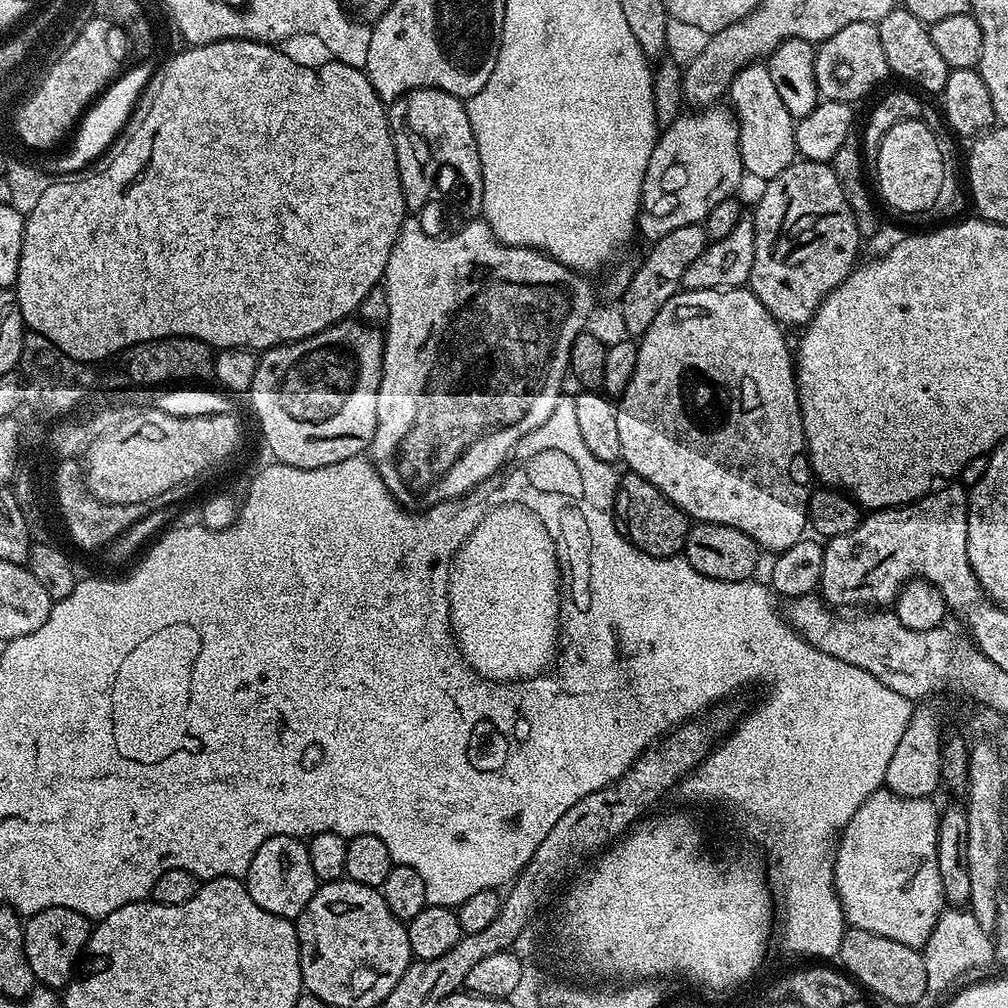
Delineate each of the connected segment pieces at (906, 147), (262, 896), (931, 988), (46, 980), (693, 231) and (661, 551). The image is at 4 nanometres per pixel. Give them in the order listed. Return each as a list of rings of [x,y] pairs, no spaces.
[[[923,119],[898,122],[886,138],[882,138],[882,146],[878,150],[878,158],[874,161],[876,168],[876,184],[880,187],[880,196],[896,212],[924,212],[935,209],[945,187],[944,152],[936,141],[936,136],[924,125]]]
[[[271,836],[262,842],[262,846],[258,846],[248,867],[246,883],[250,898],[254,898],[262,910],[270,910],[270,914],[295,921],[318,887],[314,866],[310,866],[307,843],[295,836]]]
[[[960,906],[949,907],[946,914],[937,918],[936,927],[922,947],[928,992],[944,992],[959,976],[984,968],[988,963],[991,965],[994,960],[992,941],[993,937],[984,932],[970,911]]]
[[[47,908],[35,912],[24,920],[24,945],[26,958],[30,962],[30,970],[41,985],[53,990],[60,990],[73,979],[72,967],[76,959],[81,959],[87,949],[90,935],[90,921],[81,912],[69,908]]]
[[[703,223],[690,226],[678,226],[678,230],[670,230],[670,234],[661,236],[651,245],[652,248],[644,256],[644,261],[628,277],[628,285],[624,287],[620,300],[620,320],[629,337],[639,338],[646,330],[650,330],[650,322],[654,322],[658,310],[675,292],[681,291],[680,279],[686,274],[686,266],[702,254],[710,241],[704,232]]]
[[[625,471],[624,477],[619,477],[616,496],[616,525],[624,537],[646,554],[654,558],[670,558],[680,556],[684,544],[688,541],[690,518],[666,494],[662,494],[653,484],[646,482],[646,478],[637,472]]]

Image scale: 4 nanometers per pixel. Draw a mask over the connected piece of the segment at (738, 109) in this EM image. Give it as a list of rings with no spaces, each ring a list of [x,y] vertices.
[[[760,62],[747,64],[741,72],[732,77],[726,96],[727,99],[732,99],[730,108],[735,115],[736,125],[740,127],[740,153],[745,173],[749,177],[757,176],[760,182],[773,180],[778,174],[782,174],[782,170],[786,170],[786,166],[790,166],[792,161],[797,159],[798,153],[796,151],[796,120],[790,114],[790,110],[786,110],[782,98],[778,98],[778,90],[774,87],[774,81],[771,80],[767,67]]]

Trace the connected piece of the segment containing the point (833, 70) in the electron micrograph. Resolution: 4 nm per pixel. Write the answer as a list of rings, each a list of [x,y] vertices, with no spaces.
[[[854,22],[850,26],[842,26],[838,34],[816,48],[816,88],[825,100],[857,102],[879,80],[889,79],[889,76],[886,54],[882,54],[882,38],[876,24]]]

